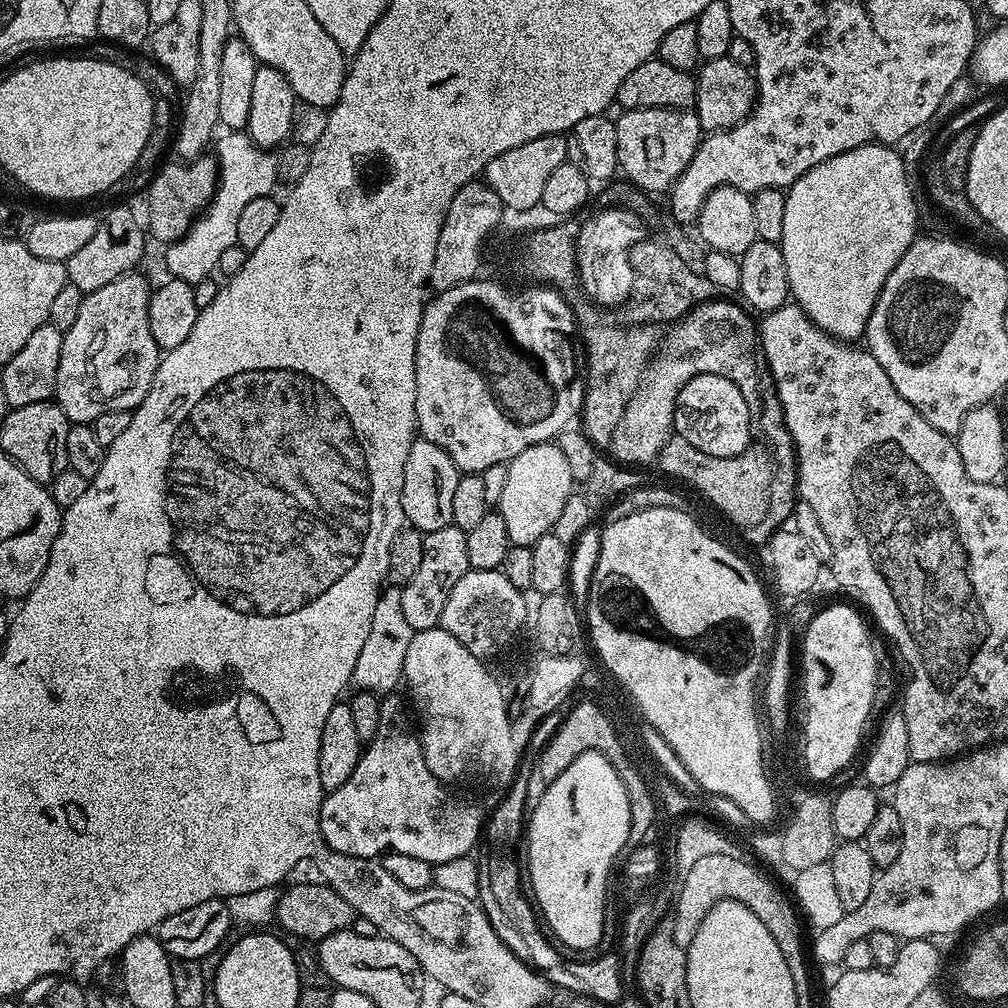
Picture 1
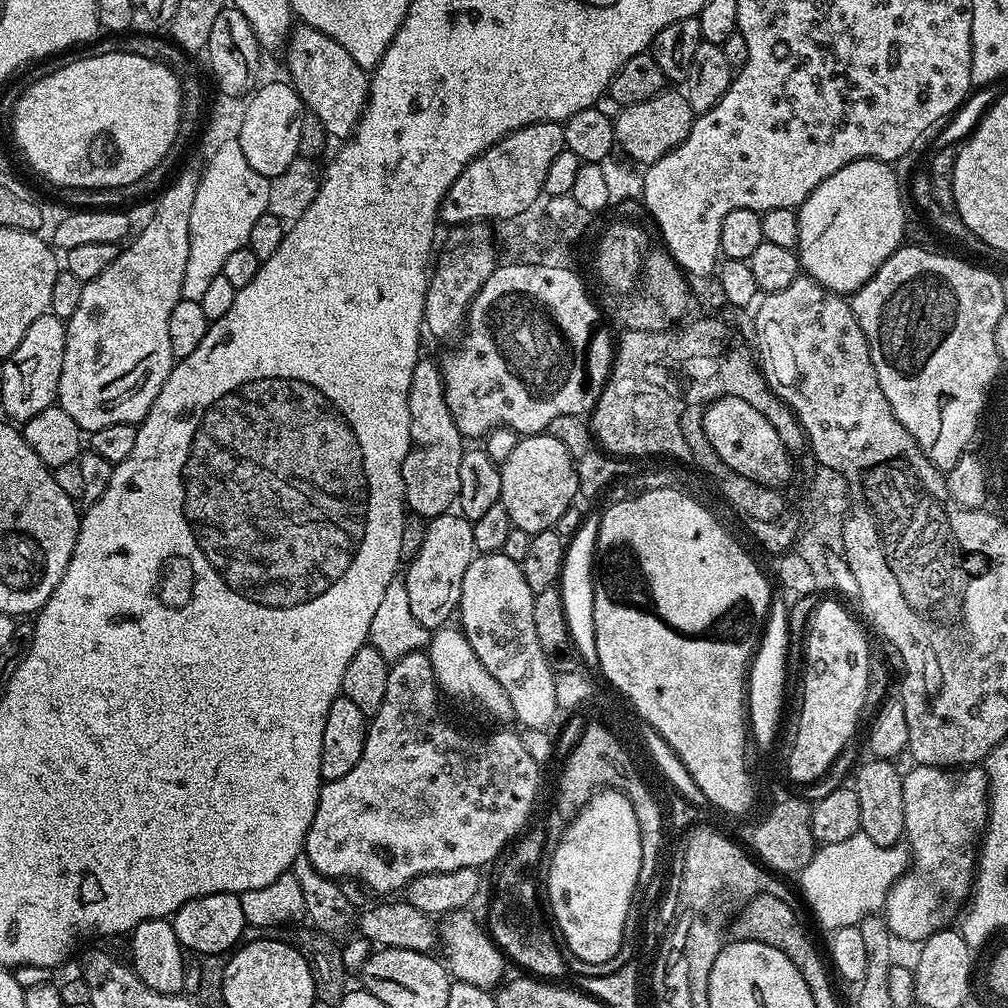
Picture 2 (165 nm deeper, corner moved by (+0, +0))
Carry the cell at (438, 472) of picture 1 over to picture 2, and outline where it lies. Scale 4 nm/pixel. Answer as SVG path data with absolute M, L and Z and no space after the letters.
M421 358L414 366L412 385L408 391L408 405L410 406L410 434L412 445L402 462L402 478L404 479L404 498L407 507L415 515L431 518L443 516L457 503L458 494L458 466L462 466L462 454L466 450L465 437L460 435L458 426L446 406L444 397L444 379L440 373L439 363L434 359Z

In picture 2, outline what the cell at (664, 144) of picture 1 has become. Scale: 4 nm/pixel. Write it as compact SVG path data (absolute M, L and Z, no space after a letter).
M665 90L644 103L629 104L615 113L616 142L619 151L647 166L658 161L683 142L692 128L696 113L681 91Z

